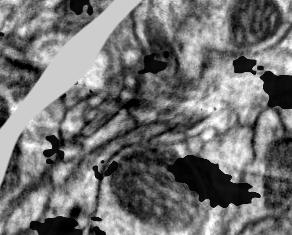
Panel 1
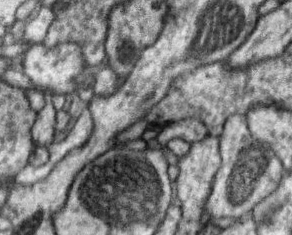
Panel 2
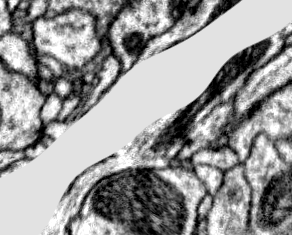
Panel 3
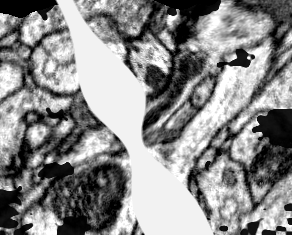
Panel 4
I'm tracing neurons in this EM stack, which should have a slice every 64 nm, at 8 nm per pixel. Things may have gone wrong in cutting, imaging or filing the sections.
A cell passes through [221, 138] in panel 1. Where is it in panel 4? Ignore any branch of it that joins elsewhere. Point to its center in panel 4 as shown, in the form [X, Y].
[224, 189]

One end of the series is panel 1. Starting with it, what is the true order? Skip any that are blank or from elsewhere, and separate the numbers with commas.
1, 2, 3, 4

